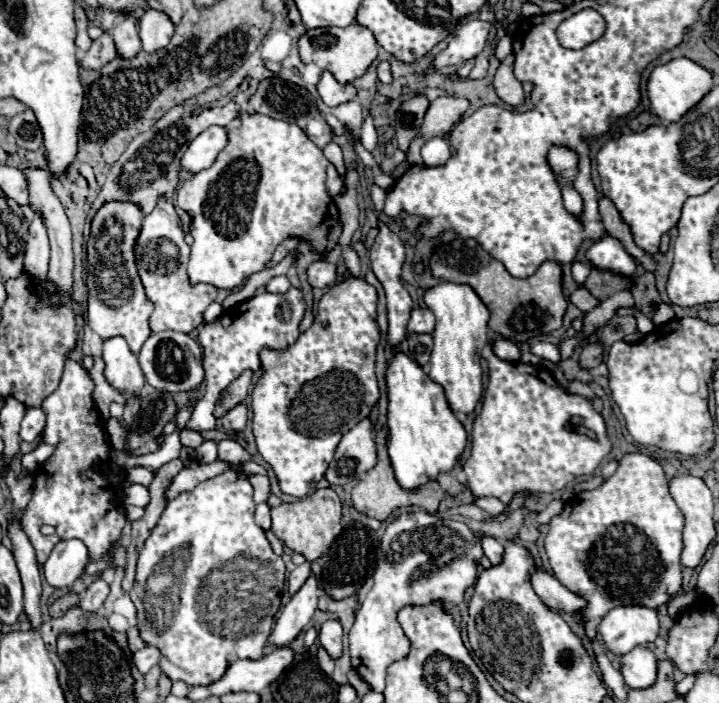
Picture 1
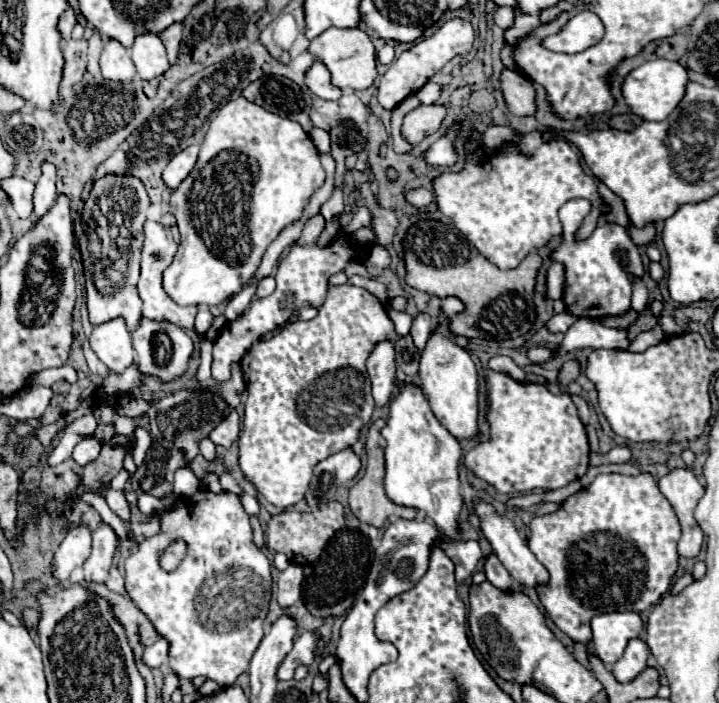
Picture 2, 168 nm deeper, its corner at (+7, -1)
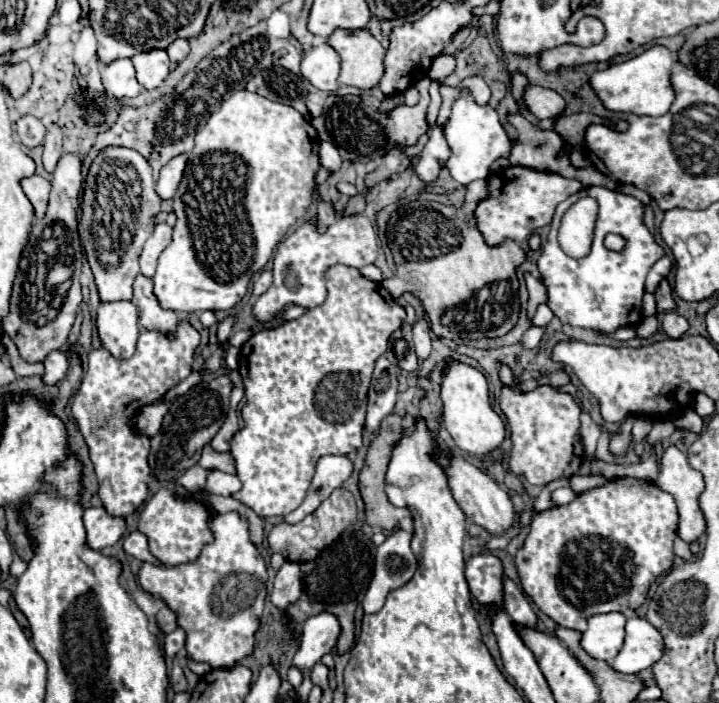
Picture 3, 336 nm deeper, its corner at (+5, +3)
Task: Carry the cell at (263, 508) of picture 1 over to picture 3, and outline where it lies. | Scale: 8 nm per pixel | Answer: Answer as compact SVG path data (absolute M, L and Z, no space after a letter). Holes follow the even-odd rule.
M211 472L211 476L207 478L205 490L211 490L213 494L221 494L221 496L231 496L241 488L241 482L237 478L237 474L225 474L225 472Z

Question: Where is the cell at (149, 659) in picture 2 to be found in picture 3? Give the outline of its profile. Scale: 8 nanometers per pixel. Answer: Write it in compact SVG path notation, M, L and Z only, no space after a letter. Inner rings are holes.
M183 628L173 630L173 632L167 634L165 640L163 640L163 652L165 652L167 656L175 656L183 646L185 646L185 630L183 630Z

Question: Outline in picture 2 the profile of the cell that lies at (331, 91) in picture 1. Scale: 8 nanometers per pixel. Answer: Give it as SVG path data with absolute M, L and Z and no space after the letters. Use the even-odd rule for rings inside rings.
M315 60L315 64L307 70L307 74L305 74L305 84L307 84L307 88L309 88L315 96L319 96L319 98L323 98L323 100L339 100L341 94L343 94L341 88L337 88L337 86L331 84L329 70L327 70L325 64L321 64L319 60Z

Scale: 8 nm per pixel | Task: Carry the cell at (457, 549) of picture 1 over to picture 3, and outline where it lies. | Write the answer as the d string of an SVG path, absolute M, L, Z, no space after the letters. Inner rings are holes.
M395 530L379 548L375 556L375 574L367 588L363 610L365 614L379 612L387 594L411 580L417 570L417 558L411 550L411 532Z

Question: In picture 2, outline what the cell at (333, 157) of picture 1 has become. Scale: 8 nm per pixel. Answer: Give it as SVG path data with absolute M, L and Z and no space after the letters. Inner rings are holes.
M315 128L315 130L311 132L311 140L313 140L313 144L317 146L317 150L319 150L321 154L329 154L329 152L331 152L329 134L327 134L325 130L319 130L319 128Z

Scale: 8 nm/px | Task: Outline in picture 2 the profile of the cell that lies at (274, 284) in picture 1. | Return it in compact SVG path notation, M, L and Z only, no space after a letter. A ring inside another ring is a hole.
M267 276L267 278L263 278L261 282L259 282L259 286L257 286L257 298L265 298L265 296L269 296L269 294L273 294L275 292L275 278L273 276Z

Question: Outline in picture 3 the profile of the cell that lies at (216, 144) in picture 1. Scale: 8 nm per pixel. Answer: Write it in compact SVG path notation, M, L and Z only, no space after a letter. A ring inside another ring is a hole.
M175 156L175 160L171 160L159 174L159 180L155 184L155 192L161 200L167 200L167 198L173 198L175 196L175 190L183 178L183 168L187 164L187 156Z

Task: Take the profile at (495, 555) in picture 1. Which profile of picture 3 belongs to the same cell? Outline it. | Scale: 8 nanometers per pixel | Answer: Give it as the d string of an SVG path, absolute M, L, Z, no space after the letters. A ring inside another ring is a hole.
M505 578L505 584L503 586L505 586L503 602L505 602L507 614L511 616L511 620L515 620L515 624L517 626L523 626L523 628L535 628L537 616L535 616L531 604L527 602L525 594L509 578Z

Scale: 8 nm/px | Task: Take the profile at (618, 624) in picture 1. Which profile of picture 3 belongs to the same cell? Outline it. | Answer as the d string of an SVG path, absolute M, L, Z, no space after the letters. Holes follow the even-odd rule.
M621 612L597 614L589 618L589 628L581 636L581 648L597 660L611 660L617 656L625 638L625 616Z

